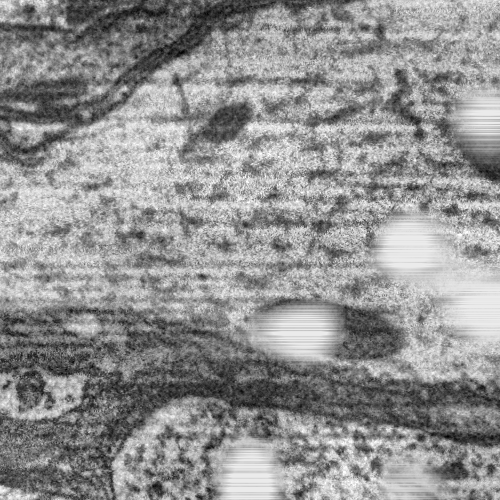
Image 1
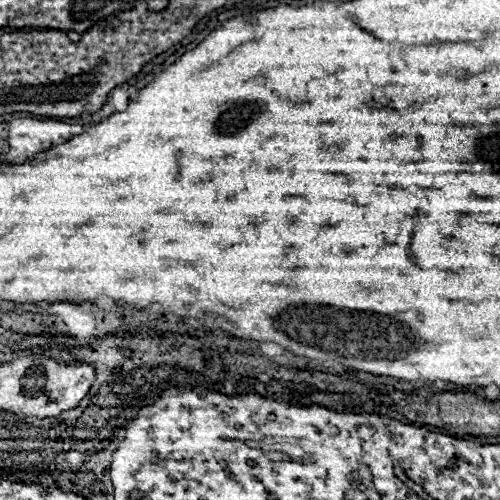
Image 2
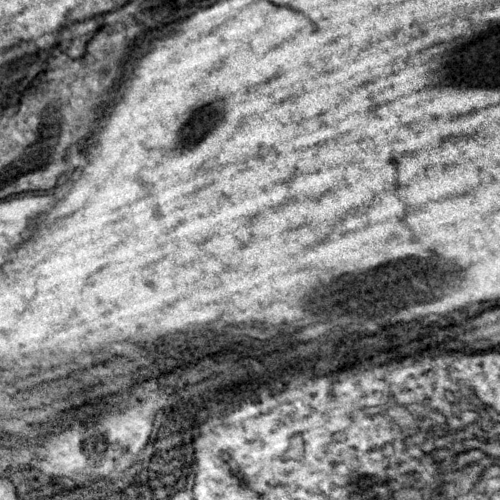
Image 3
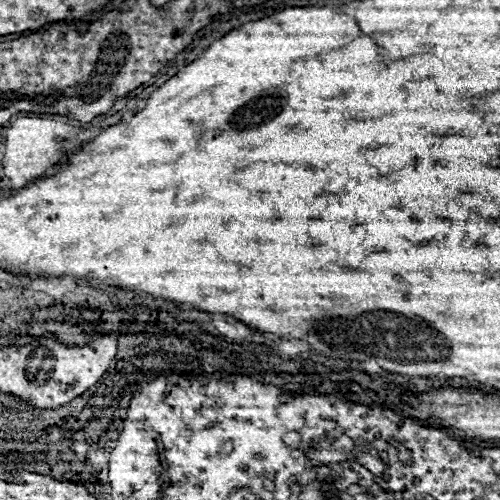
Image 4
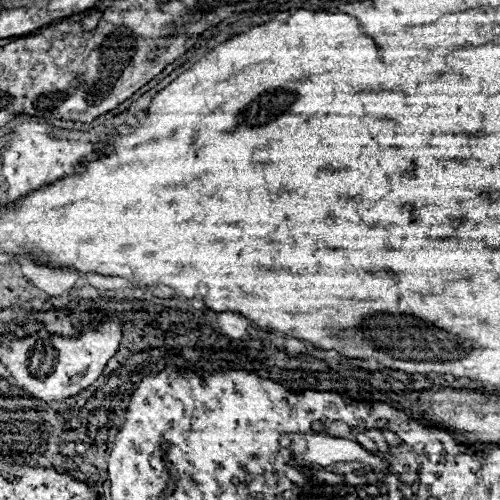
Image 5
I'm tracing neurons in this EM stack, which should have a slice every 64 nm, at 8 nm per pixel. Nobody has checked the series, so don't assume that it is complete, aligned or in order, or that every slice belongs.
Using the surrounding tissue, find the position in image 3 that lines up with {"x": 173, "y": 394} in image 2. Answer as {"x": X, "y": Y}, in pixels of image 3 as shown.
{"x": 229, "y": 412}

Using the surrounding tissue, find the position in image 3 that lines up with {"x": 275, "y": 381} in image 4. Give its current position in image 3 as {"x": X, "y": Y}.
{"x": 320, "y": 364}

